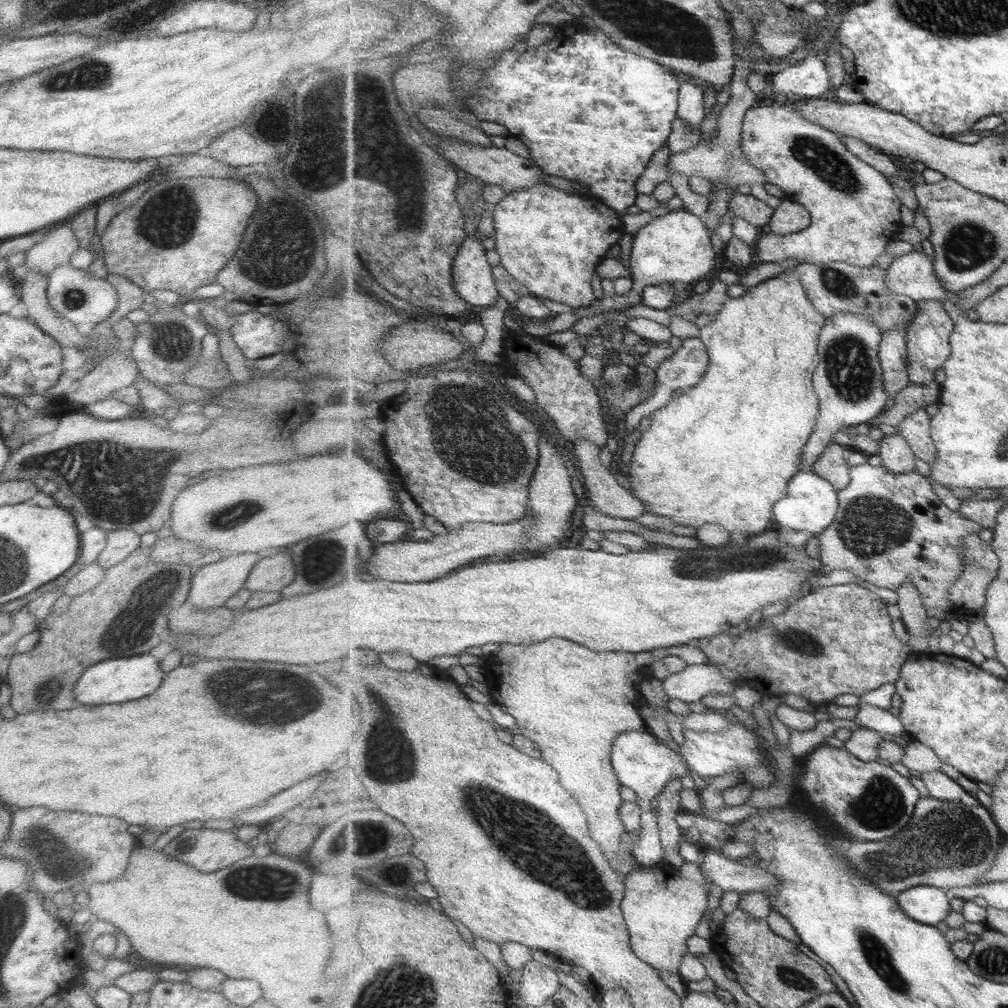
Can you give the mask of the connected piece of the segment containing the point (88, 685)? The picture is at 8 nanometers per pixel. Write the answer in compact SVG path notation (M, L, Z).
M150 653L142 656L126 656L110 658L98 661L86 668L82 676L74 686L74 698L84 704L115 704L124 703L130 700L138 700L142 696L148 696L150 692L158 690L166 673L160 668L160 663L156 657Z

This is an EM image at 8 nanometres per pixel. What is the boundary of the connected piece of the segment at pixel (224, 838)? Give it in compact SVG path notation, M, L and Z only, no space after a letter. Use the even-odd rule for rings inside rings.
M202 827L198 830L185 829L180 835L170 838L168 844L162 849L164 853L180 862L186 862L200 872L216 872L221 868L233 865L234 862L252 855L253 843L241 841L236 837L233 828L227 830L223 827L219 829L208 829Z

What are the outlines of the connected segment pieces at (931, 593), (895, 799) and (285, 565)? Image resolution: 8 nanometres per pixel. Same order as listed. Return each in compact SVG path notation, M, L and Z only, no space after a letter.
M864 463L852 467L851 475L853 478L850 486L839 492L841 510L837 521L818 536L821 545L820 560L824 563L824 571L850 571L858 581L866 581L895 591L908 581L914 582L918 585L925 607L932 618L946 621L954 618L955 606L954 600L950 600L950 589L966 574L964 539L970 533L979 533L983 526L964 516L960 510L948 508L936 494L934 484L918 471L902 474L883 465L876 467Z
M829 745L821 746L807 760L807 773L802 777L802 790L806 796L832 818L849 834L851 843L855 841L880 841L896 836L912 822L918 803L924 798L920 790L902 776L898 770L880 762L860 760L848 748L840 749Z
M282 552L272 558L263 555L252 568L244 588L250 592L278 592L286 588L294 580L294 576L296 576L296 570L294 570L290 554Z

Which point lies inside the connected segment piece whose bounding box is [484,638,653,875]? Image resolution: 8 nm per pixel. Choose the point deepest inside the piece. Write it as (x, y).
(575, 702)

